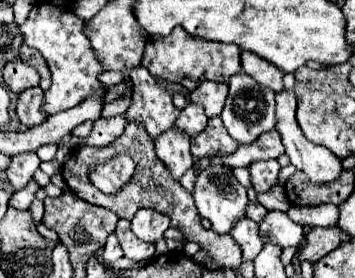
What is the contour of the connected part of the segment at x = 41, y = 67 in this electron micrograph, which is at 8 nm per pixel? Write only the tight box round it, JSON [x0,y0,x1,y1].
[19,46,51,90]

